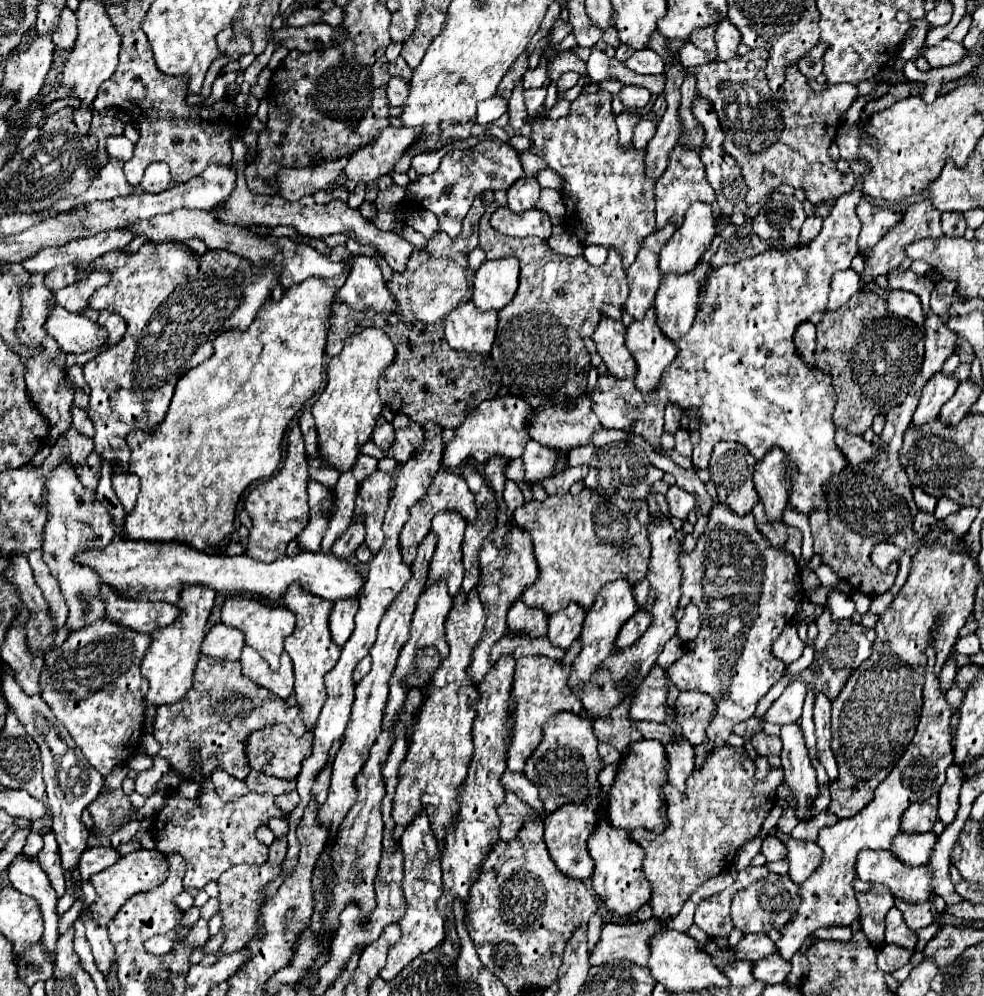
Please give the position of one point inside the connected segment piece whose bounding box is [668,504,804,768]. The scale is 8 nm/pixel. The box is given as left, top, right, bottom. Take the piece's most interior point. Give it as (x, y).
(747, 591)

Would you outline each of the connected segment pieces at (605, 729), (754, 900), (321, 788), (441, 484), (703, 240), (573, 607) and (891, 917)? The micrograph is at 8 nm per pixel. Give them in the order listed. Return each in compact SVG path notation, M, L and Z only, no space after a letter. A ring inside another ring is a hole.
M632 694L622 700L620 706L612 710L610 720L594 720L596 738L602 742L610 742L620 754L628 752L632 742L638 742L642 734L634 728L634 720L628 716L628 708L632 704Z
M770 872L770 876L754 882L746 890L740 890L734 894L730 916L734 928L742 930L744 934L764 932L776 942L780 938L780 928L784 928L784 924L788 924L788 920L792 920L792 916L796 916L798 906L800 906L798 884L794 884L788 874L772 874ZM768 924L772 926L770 930L766 930Z
M330 766L328 768L324 768L322 772L320 772L320 776L316 778L316 784L314 784L314 796L316 796L316 800L322 804L324 800L326 800L326 792L328 792L328 786L330 786Z
M440 470L440 472L434 476L434 480L432 480L432 484L430 484L430 488L428 488L428 494L422 496L422 498L410 508L410 518L408 518L408 522L404 524L402 532L400 532L400 554L402 554L402 558L404 558L404 562L406 562L408 566L412 566L412 562L414 562L414 558L416 558L416 550L418 550L420 540L428 534L432 518L438 514L438 512L444 512L444 510L460 512L466 522L474 522L476 516L478 516L476 504L474 504L474 496L472 496L472 492L468 490L468 484L464 484L464 478L458 476L458 474Z
M694 202L684 216L682 226L672 234L660 252L662 274L684 274L696 268L704 250L716 236L716 220L712 206Z
M568 604L564 610L548 616L548 640L552 646L568 650L578 638L586 612L578 604Z
M892 908L886 914L886 944L896 944L906 948L908 952L916 950L916 932L912 932L906 924L904 918L900 916L900 912L896 912L896 908Z

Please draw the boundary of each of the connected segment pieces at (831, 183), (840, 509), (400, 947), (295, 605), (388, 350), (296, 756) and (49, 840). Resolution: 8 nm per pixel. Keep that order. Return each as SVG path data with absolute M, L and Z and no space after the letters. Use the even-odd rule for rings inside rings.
M756 48L756 50L750 50L746 56L736 56L736 58L728 60L728 62L708 62L708 64L704 64L704 66L684 68L684 72L690 72L690 74L696 76L696 94L702 96L702 98L706 98L706 100L710 100L712 108L716 110L716 114L718 114L718 118L720 118L720 124L722 124L722 130L724 130L724 150L726 150L730 156L736 158L736 162L738 162L740 168L742 168L742 176L744 176L744 180L746 180L746 184L748 184L746 204L752 206L752 204L760 202L766 194L774 192L774 190L776 190L778 186L782 186L782 184L790 184L790 186L794 186L794 188L804 188L808 200L810 200L814 206L818 206L818 204L822 204L822 202L826 202L826 200L830 200L830 198L838 198L838 196L844 194L844 192L850 192L852 186L854 186L854 174L850 172L848 176L844 176L844 174L838 172L836 162L828 156L828 146L832 144L832 140L834 140L834 136L836 136L838 122L842 120L842 114L852 106L852 102L854 102L856 96L858 96L856 86L852 86L852 84L834 84L834 86L824 88L822 92L814 92L814 90L810 88L808 80L804 80L804 76L798 72L798 68L792 66L792 98L786 98L786 100L792 100L792 106L782 104L782 100L772 102L772 90L768 88L768 78L766 78L766 72L764 72L764 70L766 70L766 58L768 58L768 50L764 50L764 48Z
M928 312L926 324L924 324L926 354L924 354L922 372L918 374L918 378L916 378L912 390L908 392L908 396L904 398L904 402L886 414L886 426L882 432L886 450L878 452L878 458L868 464L862 464L862 466L848 464L840 472L840 476L834 476L826 484L828 508L814 510L810 514L814 552L822 558L822 564L830 566L838 574L840 580L850 582L852 588L858 592L878 596L878 594L884 594L886 590L890 590L894 584L898 564L892 564L888 570L880 572L870 560L870 552L872 552L874 544L890 542L890 544L900 546L902 550L908 550L914 542L922 540L928 526L936 522L934 514L928 514L916 506L908 478L902 478L902 476L906 476L906 472L898 460L898 448L902 446L904 432L912 422L912 414L916 410L922 388L926 386L926 382L932 374L940 372L944 360L956 352L956 338L958 336L946 328L946 324L940 320L940 316L936 316L934 312Z
M422 810L418 816L414 816L414 822L404 828L402 838L402 852L404 852L404 880L402 890L408 904L406 916L400 920L402 938L390 948L386 966L380 970L380 976L384 980L392 980L404 966L408 966L418 954L424 954L444 940L444 918L438 914L436 902L442 896L442 870L440 870L440 852L438 852L438 840L432 832L430 820L426 812Z
M294 584L292 588L286 592L282 602L286 604L286 608L290 608L296 614L296 628L284 640L284 650L290 654L290 658L294 662L294 680L296 680L294 694L296 694L296 700L300 706L300 718L304 720L304 724L310 730L314 730L316 718L318 718L320 708L324 706L324 700L326 700L324 676L338 662L340 648L336 644L332 644L330 630L328 630L328 616L332 610L332 602L328 602L320 596L312 596L310 592L302 592L302 588L298 584ZM292 588L298 588L298 592L294 592Z
M364 328L364 332L350 336L342 352L334 356L328 364L328 384L314 402L312 414L316 420L320 454L326 464L334 466L340 472L352 470L356 456L360 454L360 446L370 440L376 416L380 416L384 408L376 384L384 368L388 368L394 358L396 350L388 334L378 328Z
M284 724L256 730L252 734L252 742L248 740L248 744L246 744L246 762L252 770L264 772L266 776L276 776L280 780L294 780L300 774L302 760L308 758L312 752L312 738L314 738L312 732L306 732L300 738L292 736L292 732Z
M54 832L44 834L44 848L38 854L38 862L42 870L48 874L52 888L56 890L58 898L64 894L64 870L60 868L60 852L56 848L56 836Z

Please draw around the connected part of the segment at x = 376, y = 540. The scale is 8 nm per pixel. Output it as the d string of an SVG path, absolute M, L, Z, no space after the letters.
M376 470L370 474L358 488L358 498L356 498L356 508L354 508L354 520L362 520L366 528L366 546L370 548L372 554L380 552L384 544L384 532L382 532L382 522L388 510L390 502L390 474Z

